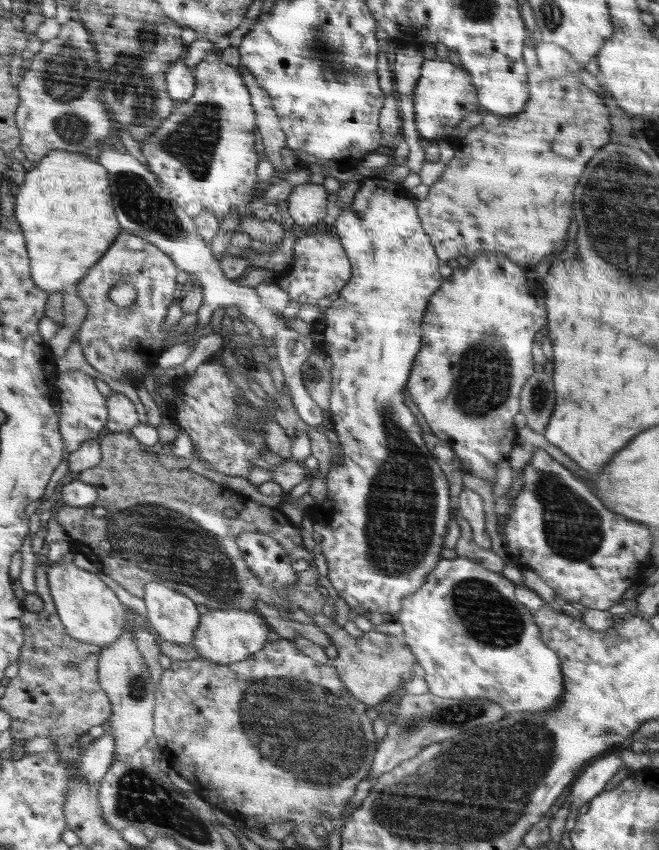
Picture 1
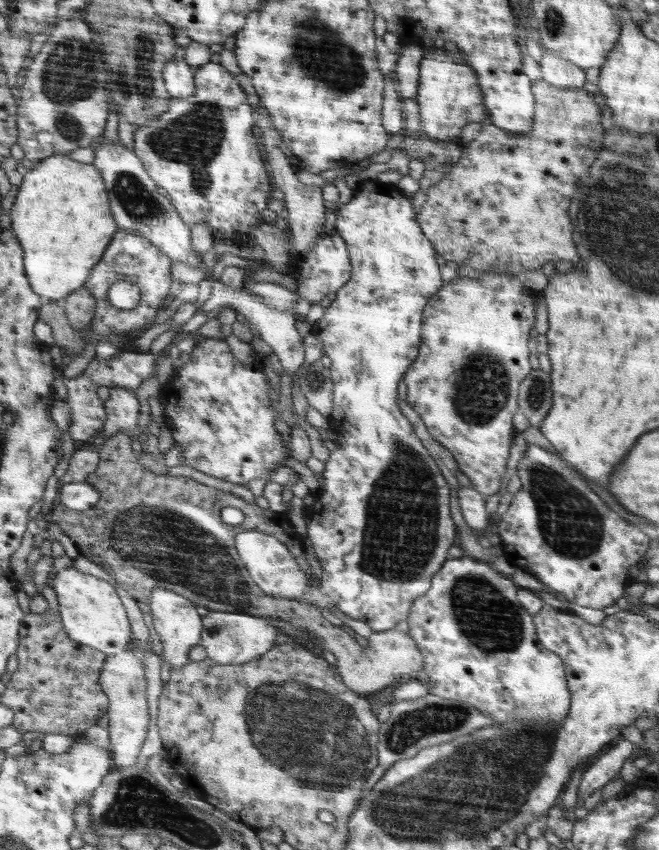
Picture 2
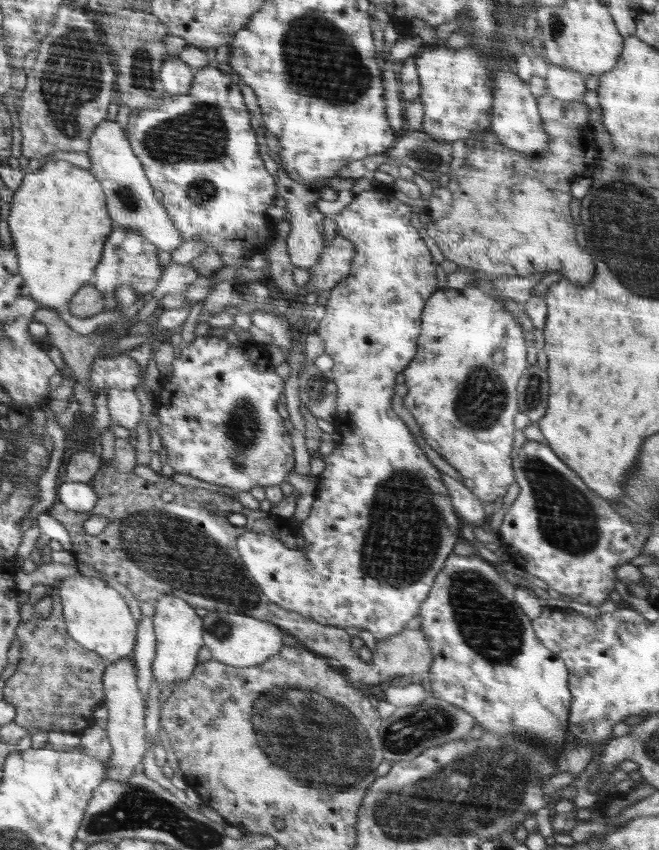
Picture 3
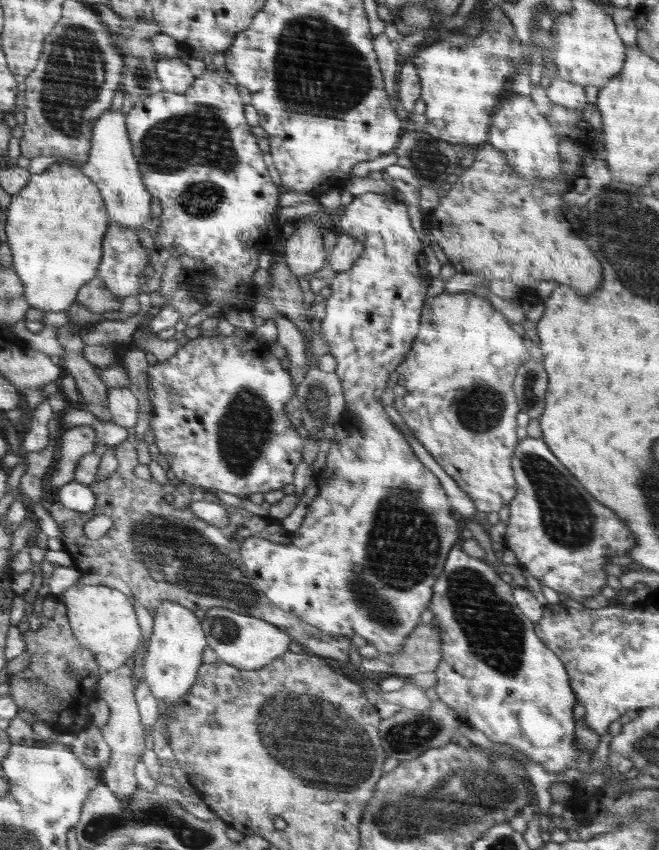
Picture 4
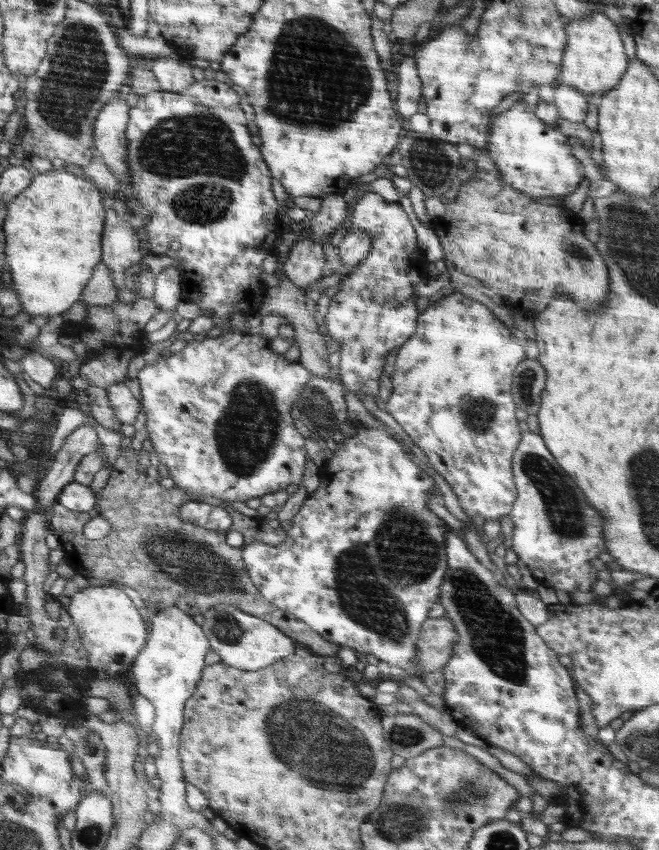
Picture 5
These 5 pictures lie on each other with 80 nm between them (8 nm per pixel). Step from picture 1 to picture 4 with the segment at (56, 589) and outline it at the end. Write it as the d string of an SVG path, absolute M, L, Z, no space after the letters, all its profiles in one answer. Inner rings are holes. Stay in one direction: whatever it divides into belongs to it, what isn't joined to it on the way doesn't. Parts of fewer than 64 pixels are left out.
M72 585L63 593L69 626L77 641L96 655L102 670L120 669L141 643L142 632L132 604L122 592L102 585Z

